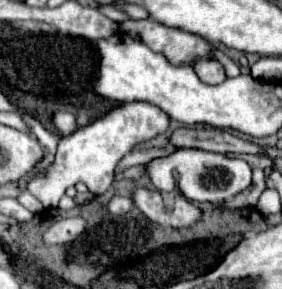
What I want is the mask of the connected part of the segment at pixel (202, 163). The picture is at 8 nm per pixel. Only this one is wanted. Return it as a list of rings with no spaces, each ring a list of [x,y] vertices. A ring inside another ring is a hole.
[[[175,148],[171,156],[151,160],[147,164],[147,176],[159,192],[179,190],[191,202],[221,202],[243,192],[251,184],[251,168],[245,160],[187,148]]]

